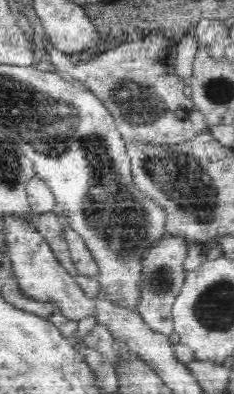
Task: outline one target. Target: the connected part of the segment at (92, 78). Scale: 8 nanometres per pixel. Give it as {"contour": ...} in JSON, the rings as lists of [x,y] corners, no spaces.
{"contour":[[[159,30],[142,39],[129,35],[123,44],[107,49],[105,53],[99,53],[97,57],[91,57],[89,61],[76,59],[72,55],[59,51],[56,47],[53,47],[53,51],[47,52],[57,73],[63,79],[80,82],[83,87],[103,101],[104,106],[111,112],[115,126],[124,141],[144,141],[151,145],[179,145],[179,143],[185,143],[187,139],[197,137],[209,126],[203,112],[196,108],[192,98],[187,98],[183,94],[186,79],[181,79],[174,74],[176,43],[165,38]]]}

